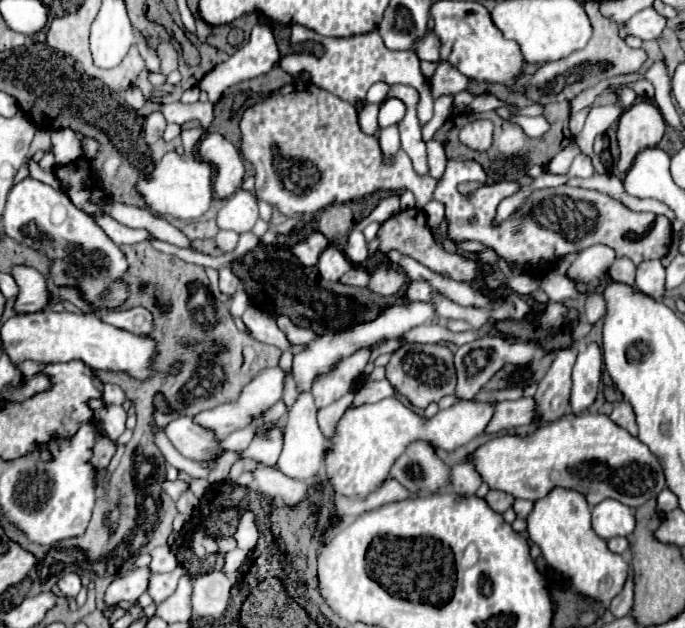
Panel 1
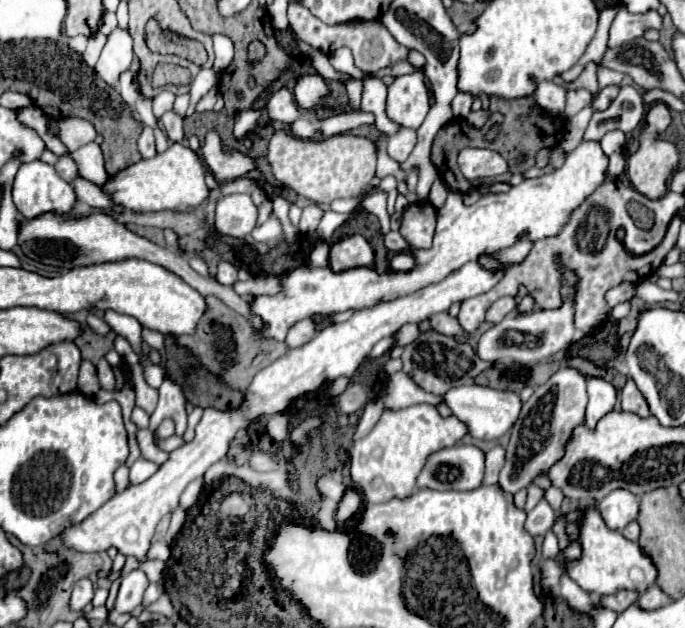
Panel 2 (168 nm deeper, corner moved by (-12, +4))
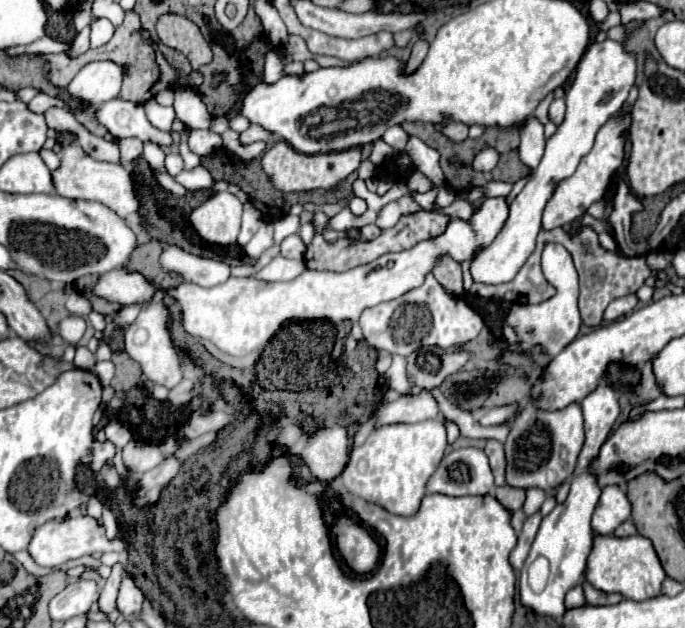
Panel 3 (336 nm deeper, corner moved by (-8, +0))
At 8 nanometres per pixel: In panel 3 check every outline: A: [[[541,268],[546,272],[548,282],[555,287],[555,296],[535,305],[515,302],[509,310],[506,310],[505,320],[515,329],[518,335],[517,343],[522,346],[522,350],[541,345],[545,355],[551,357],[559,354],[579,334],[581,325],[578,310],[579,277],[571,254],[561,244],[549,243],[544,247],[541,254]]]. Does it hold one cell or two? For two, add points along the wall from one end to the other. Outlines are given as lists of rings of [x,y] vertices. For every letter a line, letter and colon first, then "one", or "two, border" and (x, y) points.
A: one

